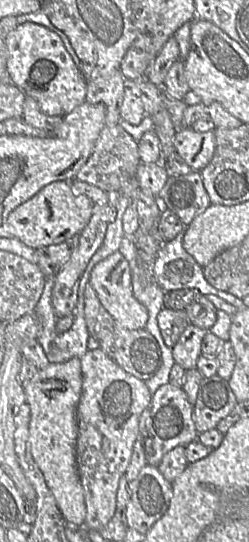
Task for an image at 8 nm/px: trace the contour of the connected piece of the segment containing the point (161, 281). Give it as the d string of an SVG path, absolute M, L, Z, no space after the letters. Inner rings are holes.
M183 231L170 241L160 245L157 254L152 262L151 271L157 284L165 291L175 291L181 289L197 289L202 295L214 295L222 298L226 302L227 299L221 296L222 290L214 288L204 277L203 268L195 259L184 249Z

